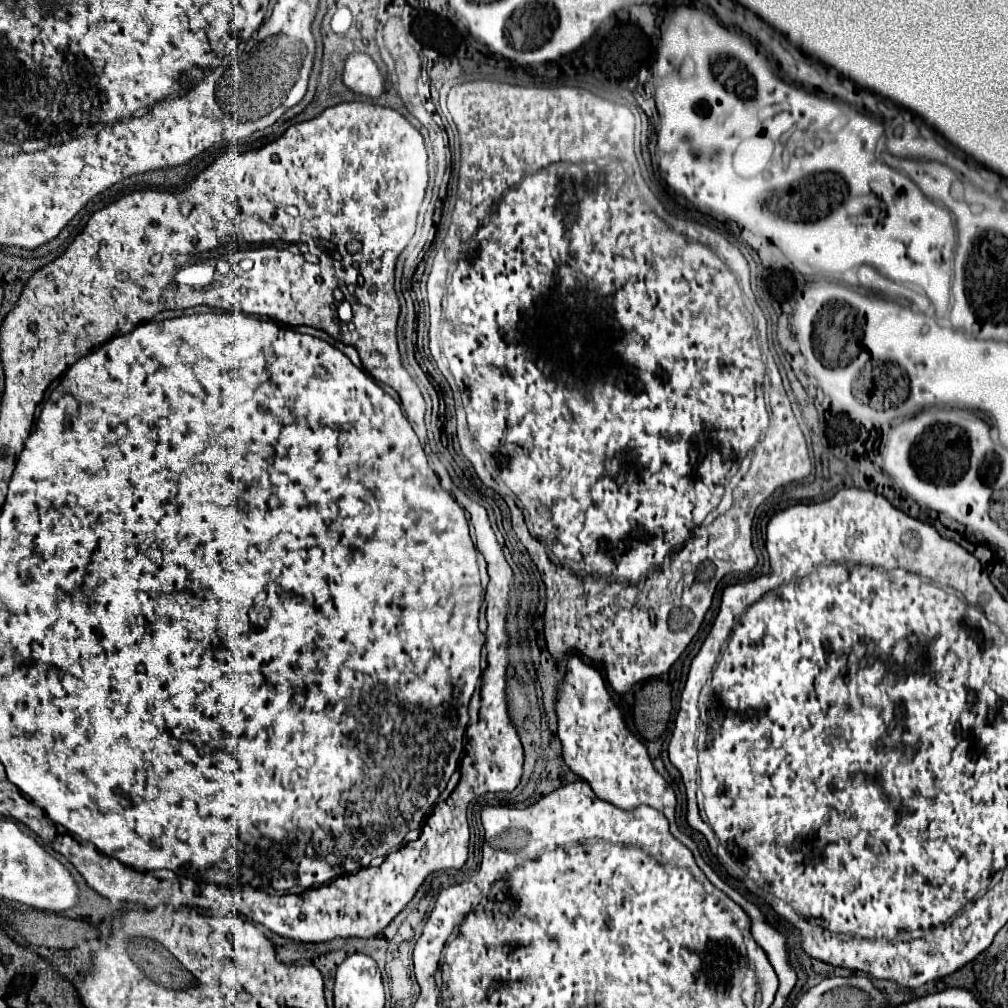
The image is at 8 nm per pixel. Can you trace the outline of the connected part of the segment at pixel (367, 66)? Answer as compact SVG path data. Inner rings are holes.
M353 52L343 66L343 84L361 96L379 98L383 92L383 76L371 56Z

